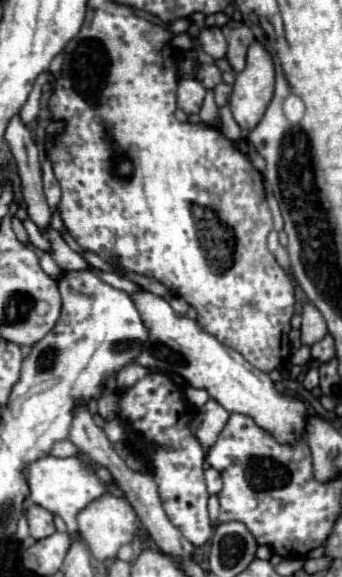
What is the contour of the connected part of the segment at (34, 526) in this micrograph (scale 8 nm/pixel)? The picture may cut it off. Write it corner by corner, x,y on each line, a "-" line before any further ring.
31,504
27,508
27,522
29,522
29,532
35,540
41,540
41,538
47,538
55,532
55,526
53,526
53,514
37,504

